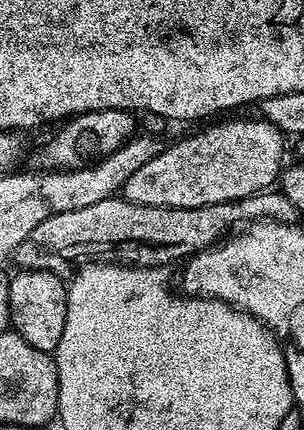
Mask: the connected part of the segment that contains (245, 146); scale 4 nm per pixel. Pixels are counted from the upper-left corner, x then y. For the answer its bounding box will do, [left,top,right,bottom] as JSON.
[123,116,287,208]

